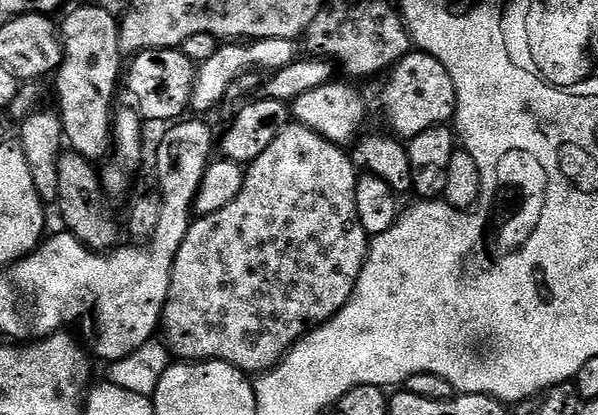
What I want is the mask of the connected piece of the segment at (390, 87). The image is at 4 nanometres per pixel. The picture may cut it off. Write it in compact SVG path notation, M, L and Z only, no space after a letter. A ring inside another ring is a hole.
M411 51L401 57L385 74L382 90L371 101L366 98L364 90L354 86L357 84L346 79L338 80L332 79L324 87L316 87L316 91L300 95L300 99L292 102L292 117L297 124L343 147L355 144L356 138L363 132L362 124L370 117L370 109L374 113L382 109L383 119L390 124L389 132L399 139L420 135L420 131L428 131L428 127L450 125L458 110L452 75L448 75L444 63L421 51Z

